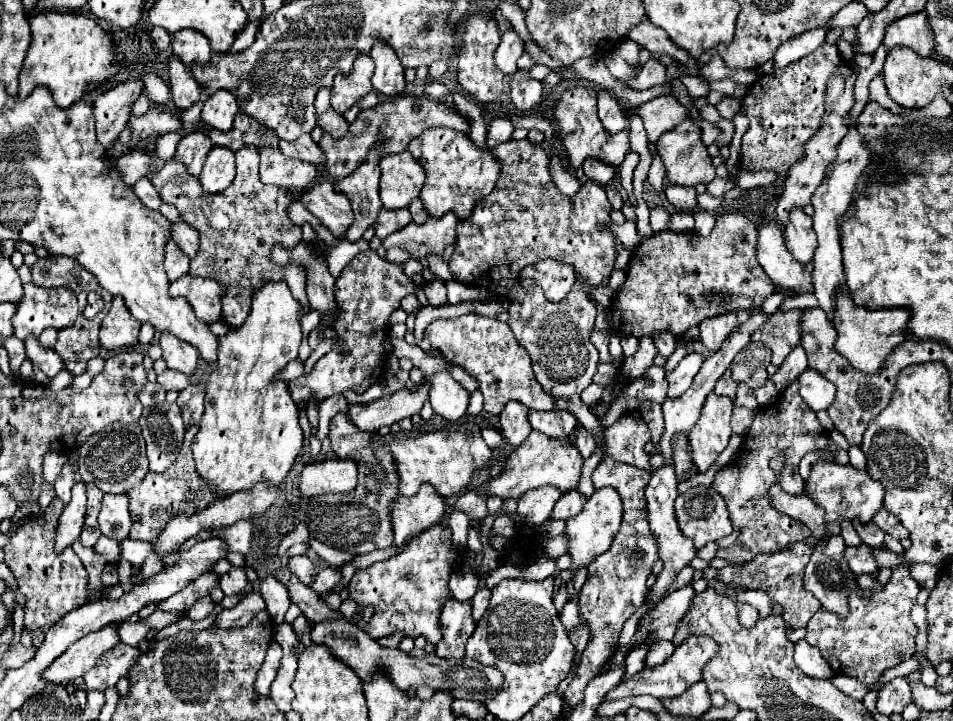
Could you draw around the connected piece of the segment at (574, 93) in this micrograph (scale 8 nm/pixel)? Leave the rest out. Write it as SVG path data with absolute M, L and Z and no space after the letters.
M576 86L572 90L566 90L562 94L560 104L556 106L556 124L560 128L558 136L568 152L568 164L572 168L580 168L586 158L598 158L610 166L620 166L624 162L624 156L630 152L630 140L628 132L620 134L608 134L596 114L596 92L592 88Z

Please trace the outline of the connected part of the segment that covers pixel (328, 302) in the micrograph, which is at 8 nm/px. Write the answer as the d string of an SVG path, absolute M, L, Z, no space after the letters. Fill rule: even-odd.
M300 242L296 248L284 250L279 244L271 249L272 261L277 264L294 263L302 264L308 272L308 300L310 306L314 310L322 310L322 314L326 316L336 300L334 300L334 278L330 276L326 262L320 262L316 258L316 254L312 254L312 250L308 250L308 246L304 246L304 242ZM286 252L286 258L284 258ZM281 261L282 262L279 262Z

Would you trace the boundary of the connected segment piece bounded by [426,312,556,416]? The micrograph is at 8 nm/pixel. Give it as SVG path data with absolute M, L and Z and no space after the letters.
M472 312L456 320L436 320L426 328L426 334L430 344L442 352L442 358L448 364L460 366L476 378L478 390L484 394L484 410L488 414L500 416L510 400L516 400L530 410L556 410L554 398L536 382L528 352L518 346L508 324Z

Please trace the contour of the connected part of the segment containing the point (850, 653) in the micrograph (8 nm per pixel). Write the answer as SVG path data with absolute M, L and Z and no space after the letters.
M896 566L882 592L874 592L870 600L850 594L848 620L840 620L828 610L818 610L806 626L806 642L816 646L822 658L836 674L852 676L860 682L876 682L884 670L912 658L916 652L914 636L918 628L910 620L910 610L916 604L920 586L910 576L908 566Z

